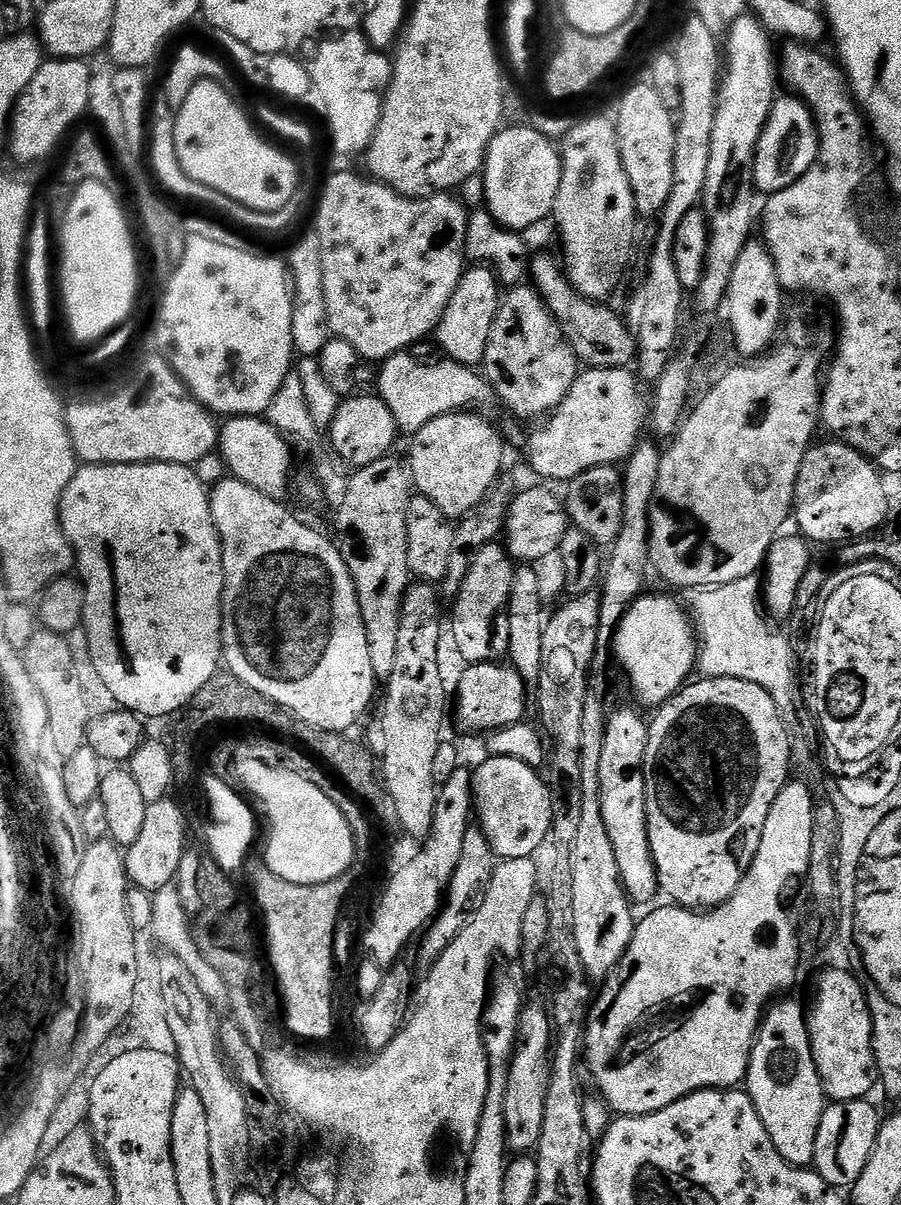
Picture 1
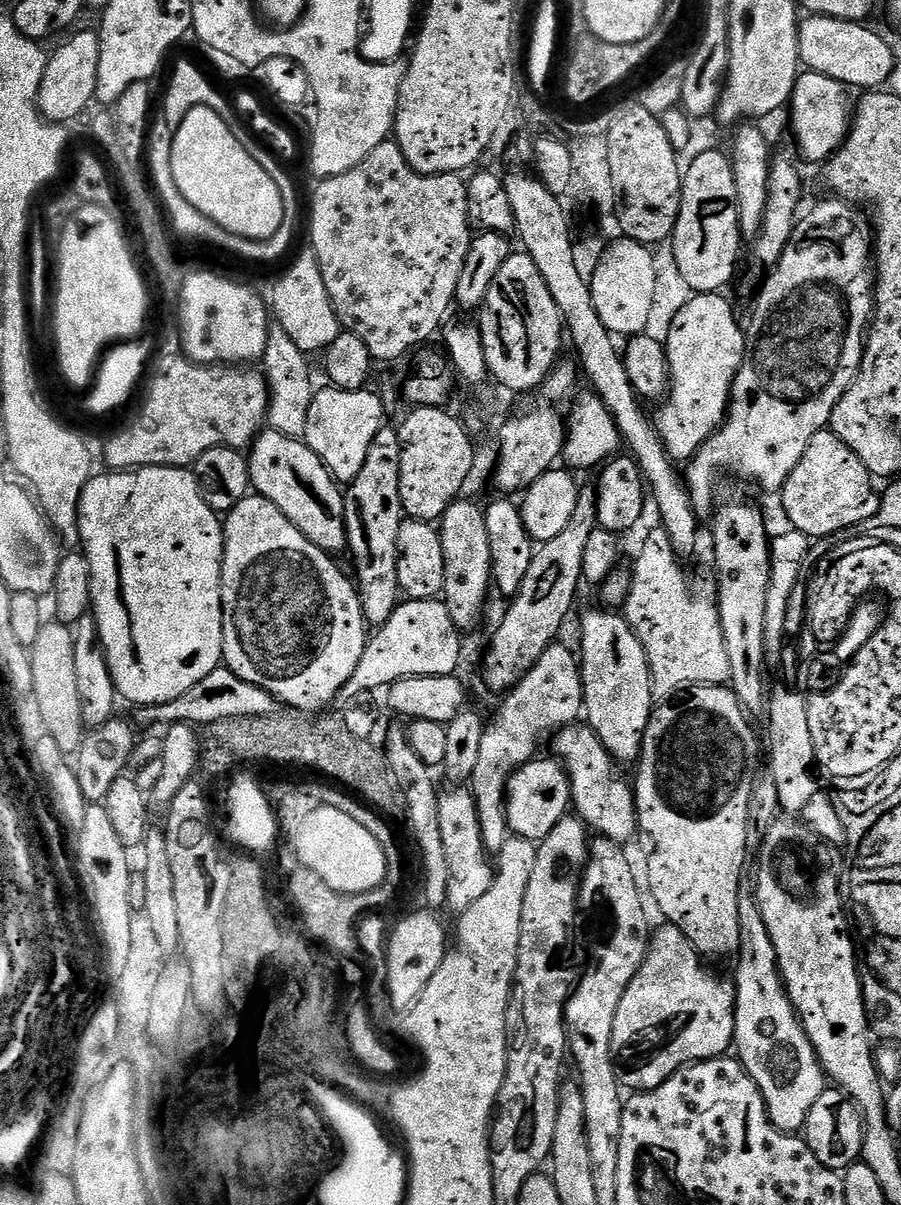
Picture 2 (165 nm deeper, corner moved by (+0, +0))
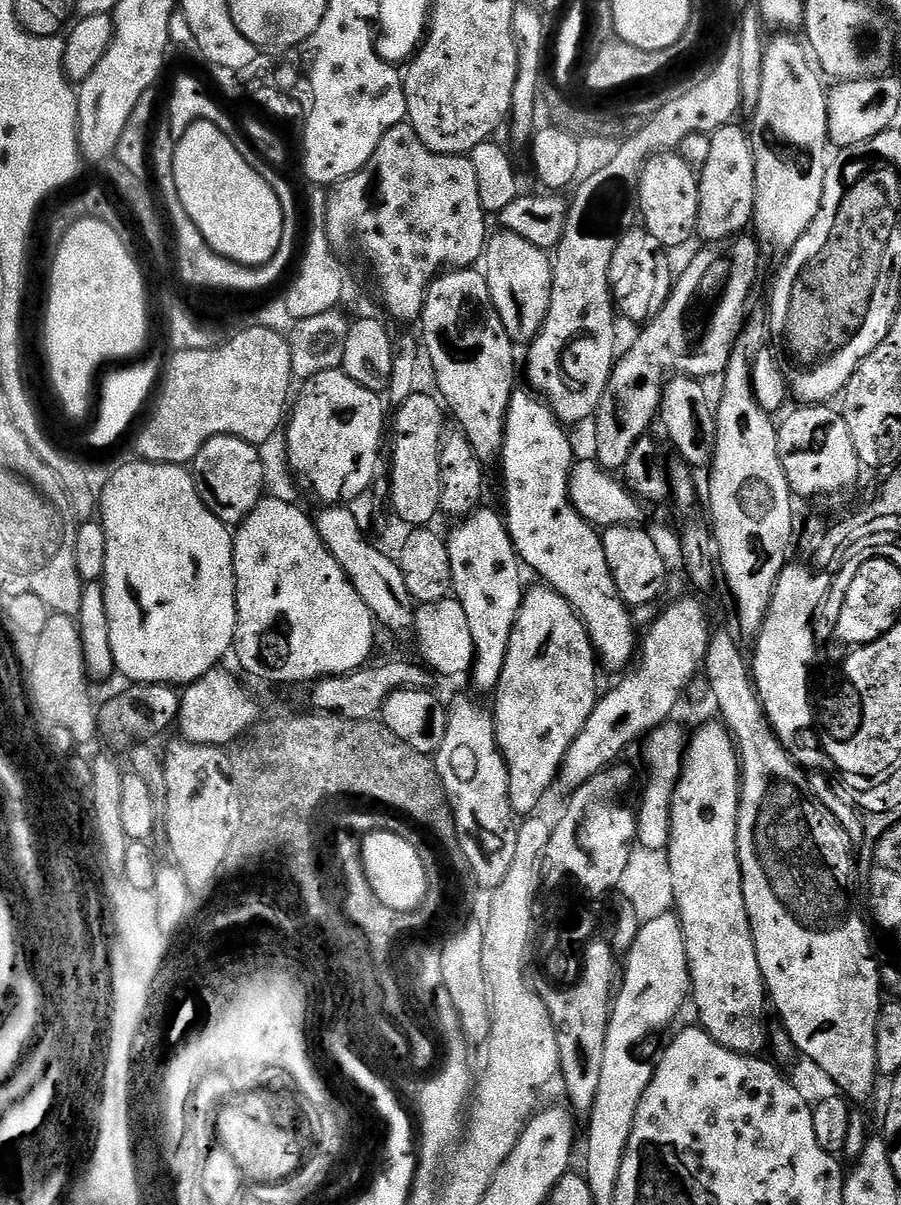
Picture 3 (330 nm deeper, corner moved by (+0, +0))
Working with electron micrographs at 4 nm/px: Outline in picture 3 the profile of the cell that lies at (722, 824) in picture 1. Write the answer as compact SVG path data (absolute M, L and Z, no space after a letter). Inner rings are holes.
M715 723L702 725L687 737L684 765L672 795L666 849L673 887L670 900L680 917L686 942L690 1000L696 1003L699 1027L718 1046L755 1056L769 1047L770 1028L764 1025L766 989L754 950L736 854L740 756L727 728Z

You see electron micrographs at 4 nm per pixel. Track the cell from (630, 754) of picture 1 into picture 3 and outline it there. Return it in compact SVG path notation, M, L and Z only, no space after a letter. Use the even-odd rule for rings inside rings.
M513 391L512 399L508 402L508 410L504 413L504 445L498 461L499 467L504 467L502 515L516 547L516 555L544 579L541 581L547 587L562 594L562 598L570 602L570 606L588 631L599 663L603 667L605 664L610 671L616 672L615 674L623 673L637 655L638 632L632 627L633 613L629 605L625 604L614 586L614 578L606 562L606 550L601 533L581 518L568 497L568 475L572 473L574 463L572 440L568 437L569 429L560 423L560 419L552 413L551 408L539 395L531 391L528 391L529 393L520 391Z

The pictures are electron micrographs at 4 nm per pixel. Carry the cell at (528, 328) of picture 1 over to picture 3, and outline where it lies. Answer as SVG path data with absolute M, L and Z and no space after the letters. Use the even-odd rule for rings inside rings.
M500 230L497 233L497 236L495 233L488 237L482 257L482 271L498 318L502 318L502 326L506 326L506 334L512 339L513 345L528 346L540 333L548 313L552 261L549 253L534 246L534 242L518 238L513 232Z

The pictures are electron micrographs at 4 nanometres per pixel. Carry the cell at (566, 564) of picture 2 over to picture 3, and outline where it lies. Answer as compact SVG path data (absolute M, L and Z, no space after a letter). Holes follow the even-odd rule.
M748 234L701 247L693 260L683 265L684 273L681 276L679 273L675 277L672 293L668 295L668 301L662 306L660 313L639 329L640 337L625 352L623 349L622 355L612 365L612 373L606 382L602 402L594 417L594 425L596 424L594 459L607 472L619 473L626 458L630 458L630 450L634 450L636 443L649 435L648 427L657 423L660 415L660 399L669 374L705 378L704 376L719 377L723 373L746 316L744 307L748 304L748 295L751 294L752 283L756 280L756 259L760 255L762 249L759 243Z

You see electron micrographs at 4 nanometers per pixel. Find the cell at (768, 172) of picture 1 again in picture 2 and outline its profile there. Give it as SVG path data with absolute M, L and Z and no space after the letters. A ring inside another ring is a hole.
M801 71L792 91L790 109L792 108L792 132L796 135L796 144L808 160L823 165L836 155L844 145L848 133L852 131L854 119L854 100L851 100L849 89L834 78L814 71Z

